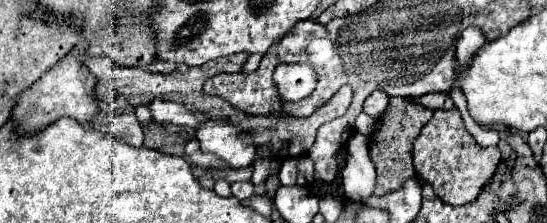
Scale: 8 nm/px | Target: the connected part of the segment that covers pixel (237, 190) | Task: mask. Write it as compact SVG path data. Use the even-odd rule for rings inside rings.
M234 182L230 188L232 188L232 196L236 196L238 200L246 200L254 194L254 184L252 182Z

